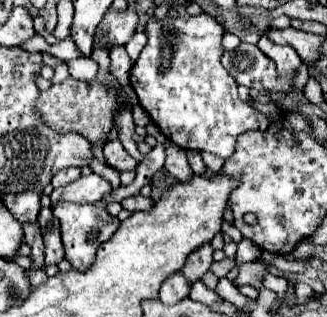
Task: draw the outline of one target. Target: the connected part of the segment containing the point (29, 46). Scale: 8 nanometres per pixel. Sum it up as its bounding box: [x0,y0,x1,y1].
[20,34,51,53]

